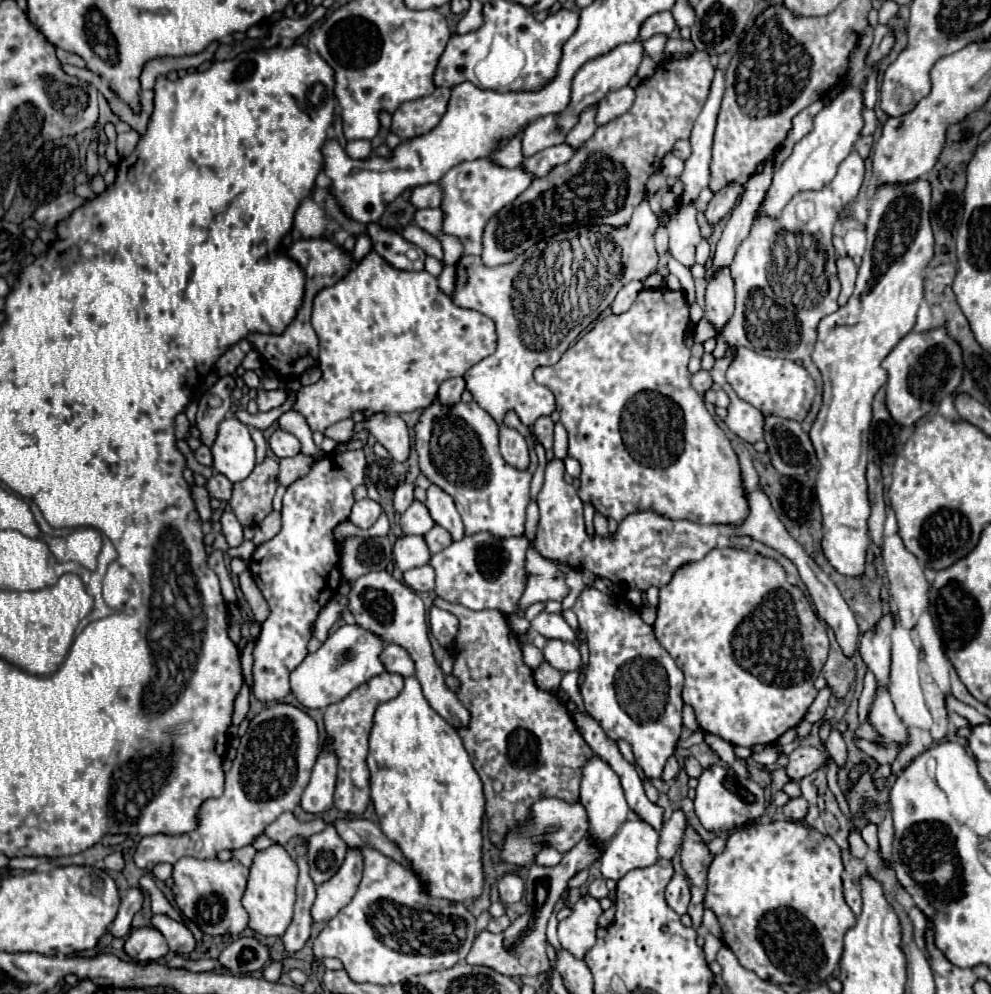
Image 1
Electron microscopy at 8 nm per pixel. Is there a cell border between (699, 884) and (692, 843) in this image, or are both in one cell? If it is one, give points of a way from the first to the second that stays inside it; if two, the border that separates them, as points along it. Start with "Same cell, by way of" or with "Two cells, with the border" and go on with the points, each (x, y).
Same cell, by way of (696, 864)

